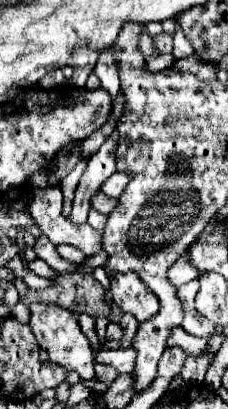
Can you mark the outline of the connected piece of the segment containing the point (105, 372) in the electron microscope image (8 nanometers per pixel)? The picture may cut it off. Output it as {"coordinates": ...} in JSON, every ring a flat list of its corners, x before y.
{"coordinates":[[97,365,97,377,99,377,99,381,111,385,117,375,119,375,119,373,113,371,113,367,109,367,109,365]]}

